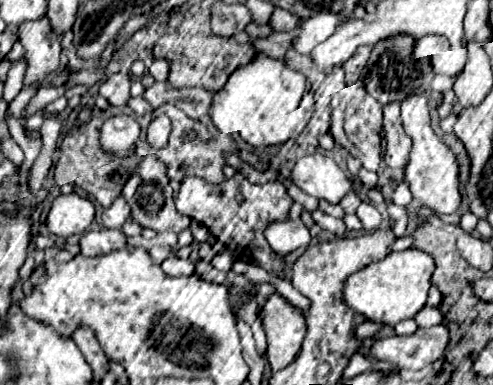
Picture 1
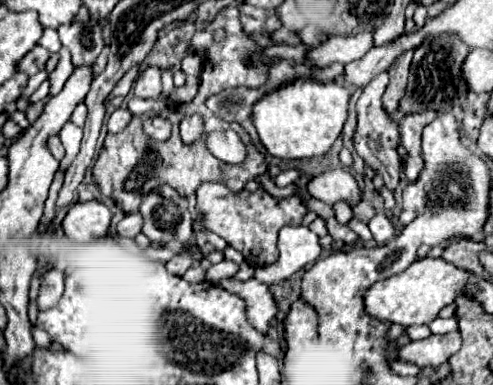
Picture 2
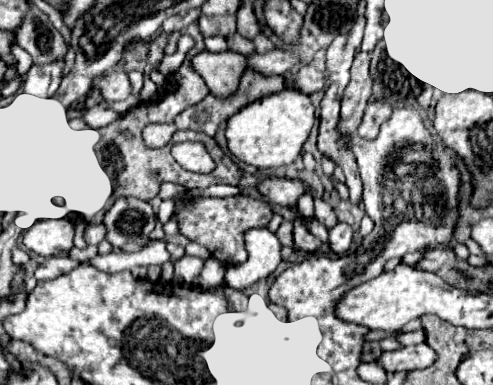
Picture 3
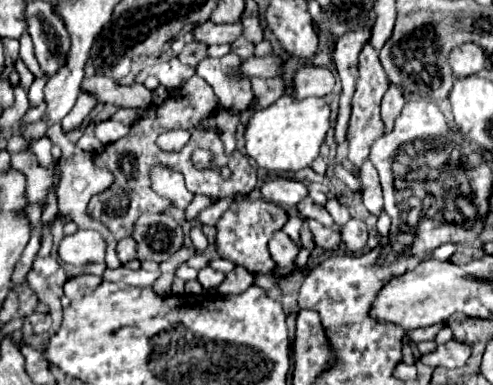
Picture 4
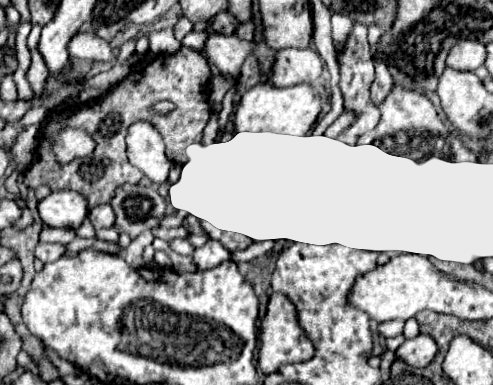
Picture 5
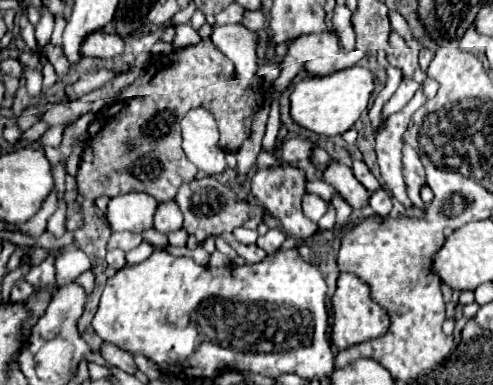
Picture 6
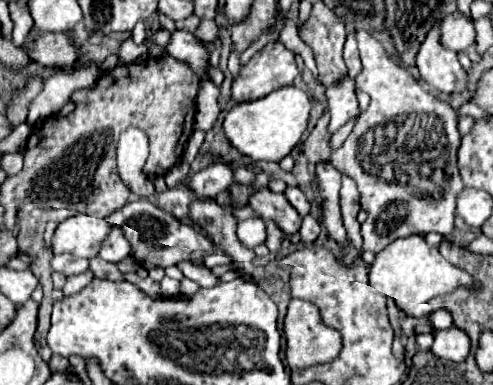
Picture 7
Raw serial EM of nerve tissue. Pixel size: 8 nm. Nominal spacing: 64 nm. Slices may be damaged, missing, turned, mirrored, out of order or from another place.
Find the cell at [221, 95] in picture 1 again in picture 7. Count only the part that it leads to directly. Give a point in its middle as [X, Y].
[266, 129]

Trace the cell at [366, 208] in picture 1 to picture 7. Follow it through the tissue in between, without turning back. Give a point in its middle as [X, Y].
[310, 228]

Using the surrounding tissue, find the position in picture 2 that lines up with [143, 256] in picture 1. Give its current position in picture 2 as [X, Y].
[156, 266]

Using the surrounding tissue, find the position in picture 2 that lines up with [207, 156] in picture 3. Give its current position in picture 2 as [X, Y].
[240, 147]

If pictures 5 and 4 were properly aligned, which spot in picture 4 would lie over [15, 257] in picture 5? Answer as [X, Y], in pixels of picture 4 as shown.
[45, 301]

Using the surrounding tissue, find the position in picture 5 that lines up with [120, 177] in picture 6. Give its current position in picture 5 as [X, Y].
[60, 174]

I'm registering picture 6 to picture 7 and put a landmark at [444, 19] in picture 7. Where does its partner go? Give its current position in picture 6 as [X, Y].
[488, 1]

